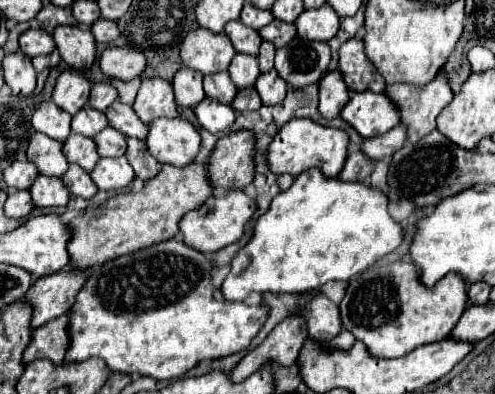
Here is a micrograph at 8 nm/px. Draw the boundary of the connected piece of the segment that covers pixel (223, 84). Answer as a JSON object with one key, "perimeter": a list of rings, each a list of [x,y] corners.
{"perimeter":[[[221,71],[219,75],[207,75],[203,81],[203,87],[205,87],[207,97],[217,99],[221,103],[231,103],[233,97],[237,95],[237,87],[231,81],[227,71]]]}

